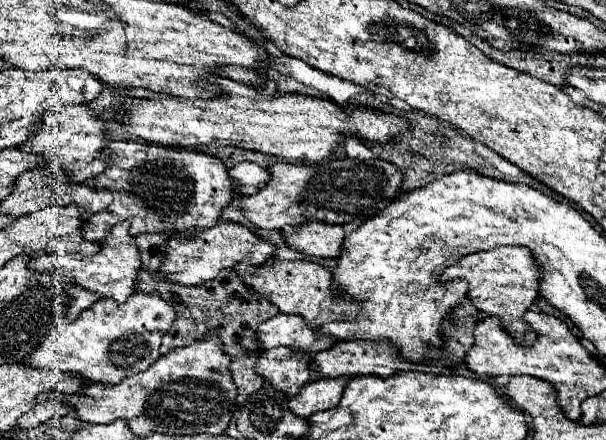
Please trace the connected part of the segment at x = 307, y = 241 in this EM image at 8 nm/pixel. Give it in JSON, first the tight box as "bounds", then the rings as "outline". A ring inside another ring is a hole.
{"bounds":[281,222,345,258],"outline":[[[309,222],[281,230],[289,248],[315,258],[337,258],[341,254],[345,230],[343,226]]]}

